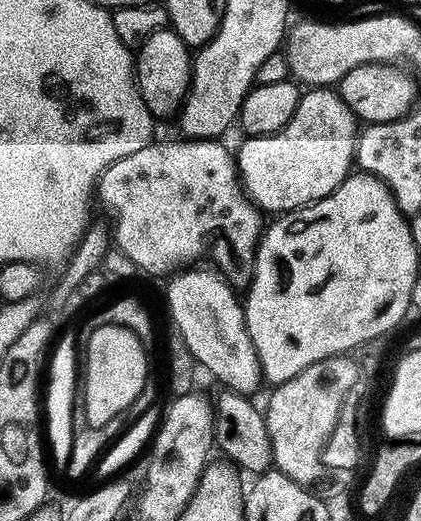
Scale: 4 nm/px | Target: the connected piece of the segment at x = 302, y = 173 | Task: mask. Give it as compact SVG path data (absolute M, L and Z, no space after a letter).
M307 89L298 99L296 112L292 112L292 120L288 120L284 128L280 128L275 134L247 137L246 143L236 150L238 176L242 179L242 188L259 210L263 212L271 210L271 215L274 216L312 204L328 196L351 174L355 165L354 153L359 133L360 119L354 115L352 108L348 108L348 104L344 104L337 89Z

